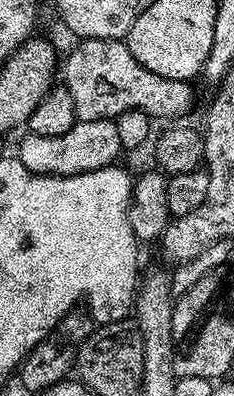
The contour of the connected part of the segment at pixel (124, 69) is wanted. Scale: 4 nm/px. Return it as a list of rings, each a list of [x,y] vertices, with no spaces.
[[[82,39],[77,42],[78,46],[71,51],[66,57],[66,66],[61,66],[60,73],[64,78],[64,84],[68,91],[72,91],[72,104],[76,107],[76,115],[80,121],[95,121],[96,119],[111,120],[121,115],[124,111],[129,109],[139,109],[144,111],[150,118],[158,119],[158,117],[182,117],[194,105],[194,85],[189,81],[181,81],[180,79],[164,79],[160,75],[152,75],[152,71],[148,71],[144,67],[140,67],[140,63],[136,63],[136,59],[132,55],[132,51],[126,45],[125,40],[119,39],[117,41],[109,41],[108,39]]]

